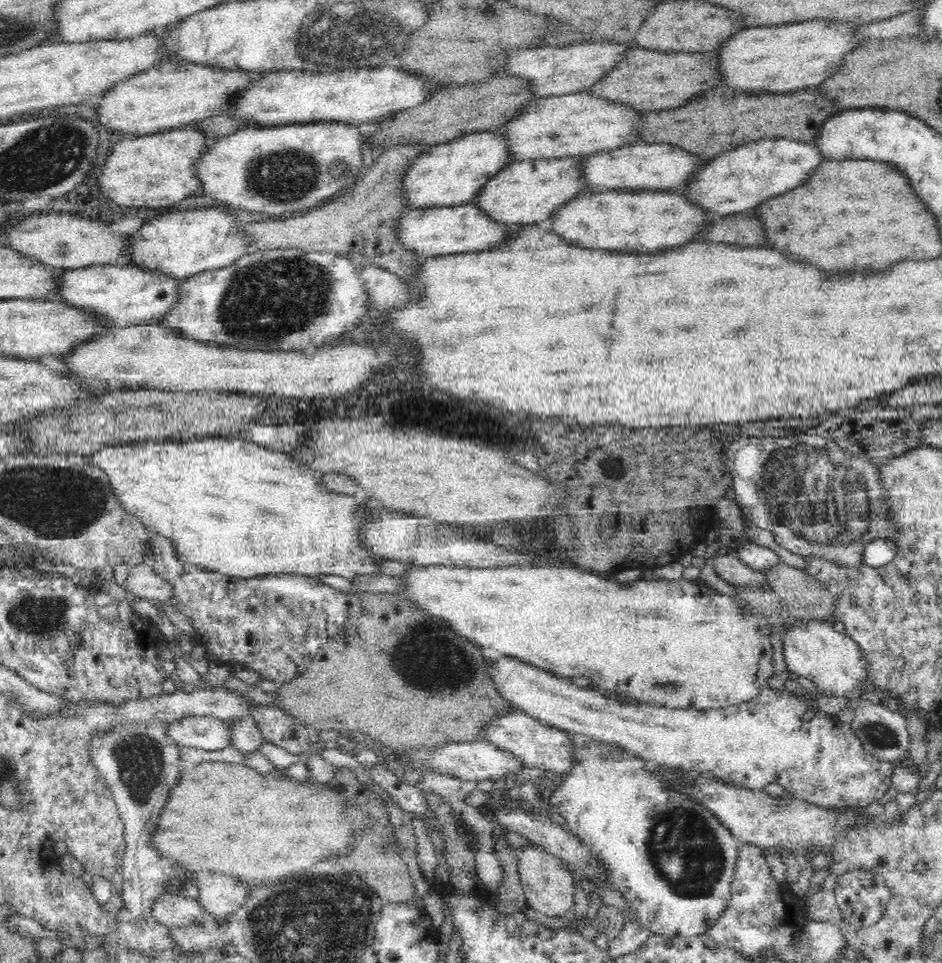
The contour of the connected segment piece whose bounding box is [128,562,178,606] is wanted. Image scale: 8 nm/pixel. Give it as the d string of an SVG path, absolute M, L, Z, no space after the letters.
M144 562L137 564L136 568L132 567L132 572L128 576L128 586L138 594L134 595L138 598L161 600L168 606L178 602L172 584L156 574L154 567Z

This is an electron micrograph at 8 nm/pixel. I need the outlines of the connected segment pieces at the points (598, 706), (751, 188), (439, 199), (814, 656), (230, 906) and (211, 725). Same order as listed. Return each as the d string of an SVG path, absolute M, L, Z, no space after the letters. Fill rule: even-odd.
M498 655L498 662L496 666L490 666L490 668L496 668L494 672L490 672L498 691L512 703L514 710L522 711L528 713L529 716L533 718L538 718L543 722L547 722L549 726L554 728L560 728L568 730L570 733L574 733L576 736L588 738L592 741L598 741L602 744L614 745L622 752L628 754L628 756L635 756L638 759L641 759L644 762L648 762L651 765L657 766L667 766L671 768L682 768L685 772L697 773L697 774L707 774L714 776L716 779L719 779L723 783L730 784L731 786L744 788L752 791L760 791L764 789L768 784L777 783L782 785L786 789L786 795L796 797L820 807L826 807L830 809L837 810L847 810L847 809L859 809L864 810L865 806L872 804L874 800L882 798L890 788L893 787L893 777L895 772L895 766L897 762L881 760L878 756L875 756L872 752L867 752L865 750L865 745L861 742L859 734L852 729L851 724L842 724L840 719L836 715L831 716L826 712L816 712L814 718L806 719L803 714L807 711L808 708L812 709L812 704L814 707L817 706L818 700L813 698L812 700L806 700L802 696L796 696L788 690L778 690L778 688L770 688L769 686L764 687L760 694L757 694L752 700L744 701L742 704L733 704L730 707L724 708L710 708L706 710L694 709L694 708L666 708L662 705L649 705L641 701L632 702L629 699L624 699L623 697L613 696L607 697L596 688L589 687L578 688L572 678L564 678L554 674L551 674L549 671L544 669L534 667L533 665L522 663L519 659L510 657L508 655Z
M788 137L758 139L710 159L704 170L698 172L696 180L680 193L700 203L711 213L727 215L750 211L766 200L804 186L808 178L827 161L816 142Z
M503 130L471 132L451 141L431 145L404 176L404 197L410 208L455 207L475 202L482 188L516 161Z
M802 621L789 626L782 635L783 654L787 670L793 677L803 676L812 681L817 689L841 700L860 698L872 684L870 661L846 631L837 632L826 621ZM864 680L864 682L862 682Z
M200 871L193 876L197 882L200 905L222 923L229 914L240 910L250 898L248 894L252 885L246 886L240 879L234 880L236 877L212 871Z
M188 716L182 721L170 722L169 736L182 747L218 751L233 747L233 726L212 716Z

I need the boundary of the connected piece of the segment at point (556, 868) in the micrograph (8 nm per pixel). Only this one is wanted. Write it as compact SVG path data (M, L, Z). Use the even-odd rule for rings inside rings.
M528 844L522 848L522 851L517 850L516 857L520 882L526 898L526 907L547 916L560 916L560 918L564 918L564 914L568 914L570 910L576 908L574 884L578 878L558 856L548 853L542 847Z

